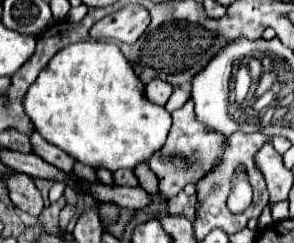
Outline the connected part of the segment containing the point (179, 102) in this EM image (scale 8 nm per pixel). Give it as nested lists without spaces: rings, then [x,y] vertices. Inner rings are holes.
[[[176,87],[174,91],[172,91],[172,95],[170,95],[170,99],[168,99],[168,103],[166,103],[166,109],[172,113],[172,111],[176,111],[176,109],[180,109],[184,103],[186,103],[186,99],[188,99],[188,95],[190,95],[190,91],[186,91],[186,89],[180,89],[180,87]]]

